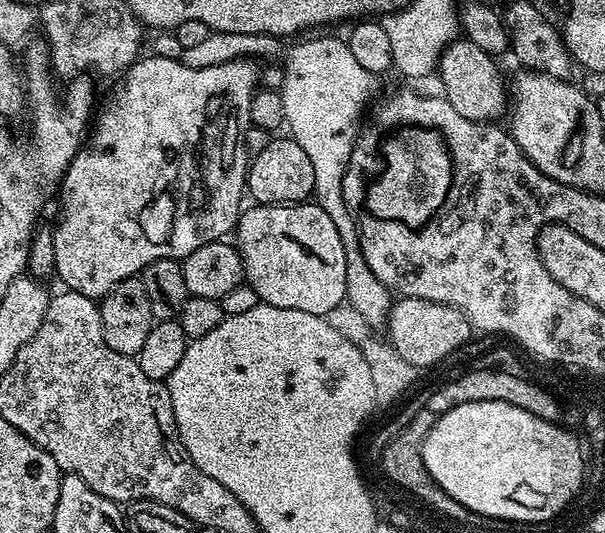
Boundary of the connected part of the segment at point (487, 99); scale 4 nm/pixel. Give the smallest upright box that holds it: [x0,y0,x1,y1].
[438,38,510,122]

